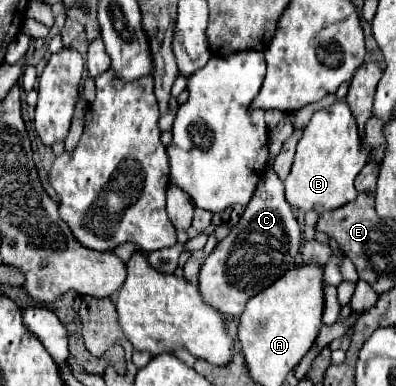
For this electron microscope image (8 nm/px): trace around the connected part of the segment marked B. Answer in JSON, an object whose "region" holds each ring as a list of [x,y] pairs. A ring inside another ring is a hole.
{"region":[[[329,94],[323,100],[291,114],[291,122],[295,128],[303,128],[309,122],[305,126],[301,142],[297,144],[293,168],[291,168],[289,176],[285,178],[285,196],[293,208],[299,208],[305,212],[307,210],[327,212],[327,210],[345,206],[347,202],[351,202],[357,196],[353,180],[361,172],[365,162],[369,160],[371,150],[369,150],[369,146],[365,146],[361,142],[357,122],[355,122],[349,106],[345,102],[337,101],[335,94]],[[334,103],[335,106],[331,106],[329,110],[321,110]]]}

